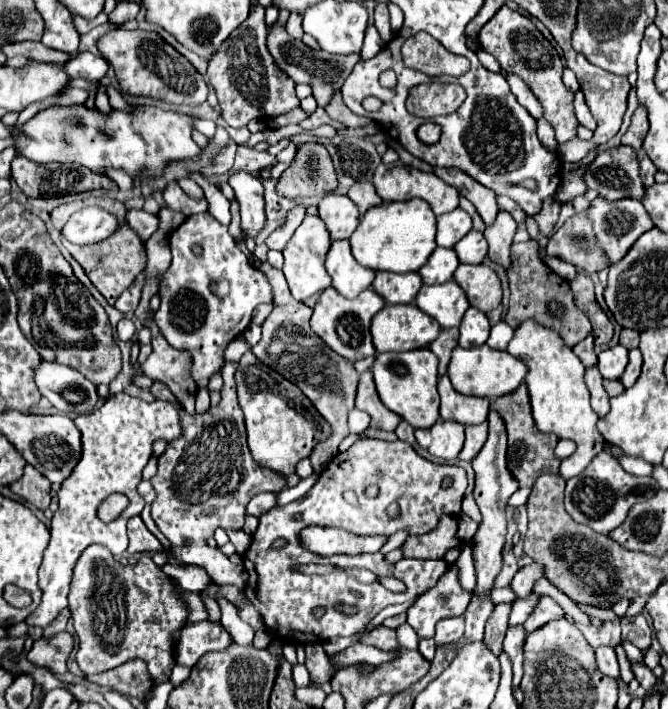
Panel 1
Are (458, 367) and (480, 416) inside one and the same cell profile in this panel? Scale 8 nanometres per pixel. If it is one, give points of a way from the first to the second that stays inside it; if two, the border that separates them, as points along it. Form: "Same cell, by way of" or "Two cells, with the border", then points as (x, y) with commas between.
Two cells, with the border (448, 373), (453, 388), (455, 388), (457, 392), (460, 392), (465, 396), (488, 398), (490, 399), (490, 401), (492, 401)

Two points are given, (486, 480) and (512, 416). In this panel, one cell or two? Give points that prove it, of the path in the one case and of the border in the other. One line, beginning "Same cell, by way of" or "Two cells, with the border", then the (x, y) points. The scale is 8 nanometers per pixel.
Two cells, with the border (490, 409), (498, 412), (505, 423), (506, 433), (508, 434), (506, 465), (510, 475), (514, 478), (514, 481), (518, 482), (520, 487)

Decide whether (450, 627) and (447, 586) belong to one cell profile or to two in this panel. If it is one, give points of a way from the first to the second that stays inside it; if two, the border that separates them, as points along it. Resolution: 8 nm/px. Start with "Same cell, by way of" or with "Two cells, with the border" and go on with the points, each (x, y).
Two cells, with the border (434, 637), (436, 632), (436, 625), (442, 619), (450, 617), (454, 618), (463, 615)

